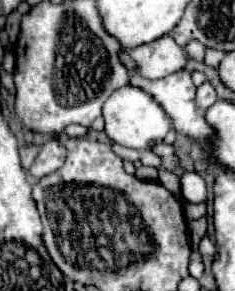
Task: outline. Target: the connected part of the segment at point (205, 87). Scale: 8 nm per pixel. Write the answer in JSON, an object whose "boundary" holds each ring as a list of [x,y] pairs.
{"boundary":[[[204,81],[204,83],[198,87],[198,93],[196,93],[196,105],[206,111],[210,105],[216,103],[216,99],[218,99],[218,97],[216,97],[214,87],[212,87],[208,81]]]}

